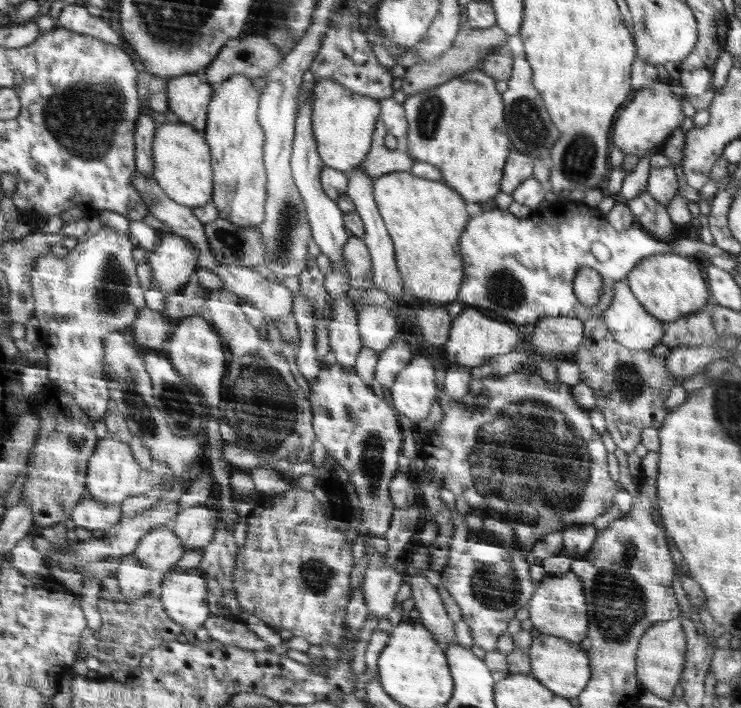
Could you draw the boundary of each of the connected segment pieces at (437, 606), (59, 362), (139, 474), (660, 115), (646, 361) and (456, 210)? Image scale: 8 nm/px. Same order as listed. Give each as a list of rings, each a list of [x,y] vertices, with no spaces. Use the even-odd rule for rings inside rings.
[[[417,572],[415,576],[408,576],[407,583],[412,587],[412,597],[415,608],[420,615],[420,622],[428,632],[432,632],[440,646],[456,642],[454,621],[448,616],[443,601],[434,587],[424,576]]]
[[[105,224],[97,233],[80,240],[64,261],[52,253],[40,256],[32,271],[36,315],[42,324],[39,338],[49,355],[49,380],[74,395],[94,422],[105,421],[110,412],[111,388],[104,341],[116,331],[132,336],[140,311],[147,307],[134,260],[136,248],[130,233],[118,232]]]
[[[112,434],[101,439],[96,447],[96,453],[90,462],[89,469],[89,497],[110,505],[121,506],[130,497],[141,496],[148,490],[165,491],[165,494],[176,488],[176,472],[164,462],[153,461],[153,465],[146,469],[132,452],[132,446],[122,442]]]
[[[658,79],[636,91],[634,98],[626,103],[625,110],[614,124],[614,146],[621,148],[625,154],[636,154],[638,158],[644,157],[650,150],[658,152],[670,135],[681,127],[684,118],[682,103],[676,98],[676,94],[664,80]]]
[[[603,316],[588,318],[583,321],[584,340],[574,356],[574,362],[580,368],[581,382],[588,384],[594,390],[595,408],[604,416],[607,433],[613,438],[617,448],[629,454],[634,452],[641,442],[641,434],[645,429],[660,428],[665,422],[669,411],[666,409],[666,397],[672,389],[672,374],[666,370],[665,358],[651,352],[651,350],[630,350],[622,346],[606,326]]]
[[[409,171],[375,178],[372,190],[392,239],[397,268],[407,295],[423,298],[435,305],[458,300],[458,288],[464,278],[464,260],[458,240],[469,224],[462,196],[442,181],[418,178]]]

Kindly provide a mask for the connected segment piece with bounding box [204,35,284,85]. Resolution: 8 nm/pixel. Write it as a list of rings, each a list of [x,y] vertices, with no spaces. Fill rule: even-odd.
[[[247,36],[236,40],[230,47],[226,46],[204,73],[211,85],[222,83],[234,74],[250,79],[260,78],[276,68],[283,58],[284,55],[277,52],[267,36]]]

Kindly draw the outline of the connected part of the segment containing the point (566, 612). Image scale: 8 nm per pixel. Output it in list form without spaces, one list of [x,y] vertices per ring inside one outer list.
[[[570,571],[566,574],[550,575],[544,578],[546,580],[540,582],[537,593],[534,594],[527,606],[534,632],[551,634],[570,642],[581,643],[588,632],[588,613],[584,594],[582,594],[582,584],[580,584],[578,576]]]

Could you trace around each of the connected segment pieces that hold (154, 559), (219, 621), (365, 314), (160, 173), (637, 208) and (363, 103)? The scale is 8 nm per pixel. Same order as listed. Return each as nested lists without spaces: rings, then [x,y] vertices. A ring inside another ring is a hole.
[[[176,523],[158,526],[140,542],[134,556],[142,560],[148,568],[168,574],[176,569],[180,558],[186,554],[186,546],[175,534]],[[173,566],[173,569],[172,569]]]
[[[210,615],[205,621],[204,628],[208,631],[209,638],[218,640],[226,646],[236,646],[244,650],[271,650],[266,641],[250,631],[246,624],[238,624],[238,619],[228,616]]]
[[[364,304],[358,312],[357,322],[366,348],[379,355],[390,346],[396,334],[395,310],[386,305]]]
[[[178,120],[160,126],[154,145],[156,177],[170,198],[194,208],[213,200],[213,168],[210,168],[210,146],[204,131],[198,131]]]
[[[647,190],[638,197],[628,199],[627,203],[632,209],[636,224],[658,241],[674,243],[678,239],[674,234],[674,223],[669,217],[667,206],[656,201]]]
[[[320,80],[314,84],[314,138],[318,143],[318,154],[321,155],[322,162],[326,167],[332,167],[341,171],[349,172],[360,165],[366,158],[370,148],[372,148],[372,132],[381,114],[380,100],[374,100],[374,98],[366,98],[366,96],[360,96],[360,94],[354,94],[350,90],[346,90],[346,86],[334,82],[334,80]]]

